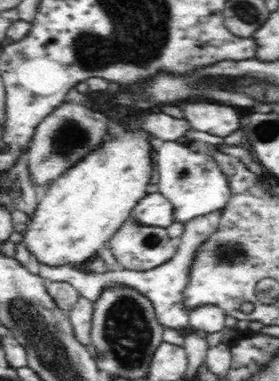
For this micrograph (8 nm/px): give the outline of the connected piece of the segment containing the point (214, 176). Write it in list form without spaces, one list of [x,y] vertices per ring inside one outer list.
[[[164,141],[156,143],[156,168],[159,171],[159,195],[171,204],[173,222],[186,224],[196,217],[224,209],[228,203],[229,188],[223,173],[215,167],[209,154],[189,150],[188,143]]]

